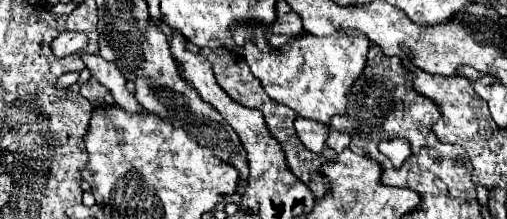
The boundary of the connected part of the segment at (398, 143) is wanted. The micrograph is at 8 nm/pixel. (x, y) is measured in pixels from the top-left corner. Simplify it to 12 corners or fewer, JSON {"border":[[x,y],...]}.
{"border":[[386,139],[378,143],[382,155],[402,167],[412,157],[408,139]]}

